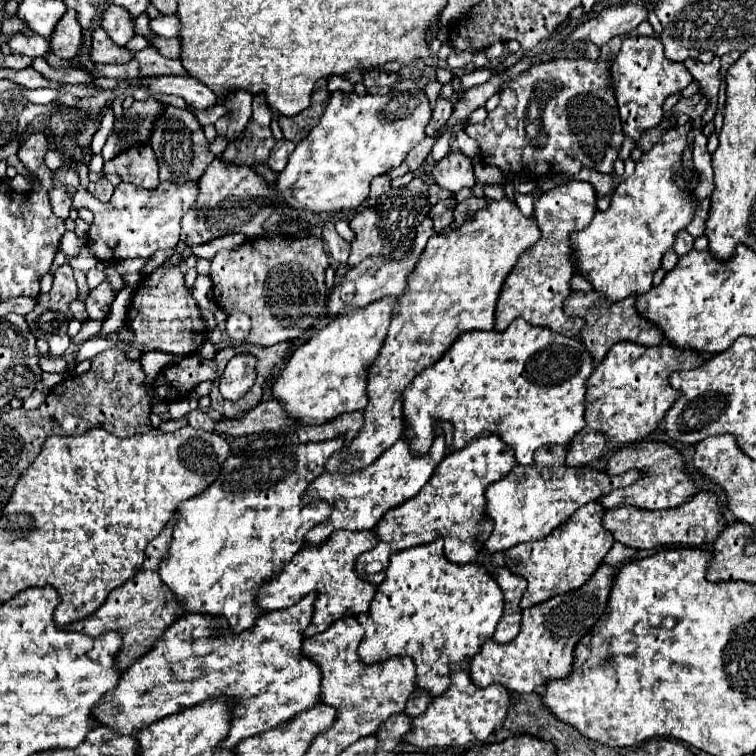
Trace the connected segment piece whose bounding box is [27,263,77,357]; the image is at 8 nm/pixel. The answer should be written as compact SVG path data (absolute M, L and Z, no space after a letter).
M69 263L61 265L53 273L53 287L49 293L39 295L35 309L27 315L27 323L35 335L41 335L49 341L49 355L59 357L69 347L67 327L73 319L73 311L69 309L71 301L77 299L77 285L73 277L73 269Z

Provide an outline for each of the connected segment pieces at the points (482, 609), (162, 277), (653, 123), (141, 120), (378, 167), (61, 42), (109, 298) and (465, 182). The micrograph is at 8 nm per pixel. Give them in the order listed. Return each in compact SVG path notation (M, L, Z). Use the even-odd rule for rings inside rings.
M441 539L397 551L389 559L387 577L377 587L369 611L357 615L357 621L365 631L365 637L359 645L359 657L361 661L371 665L393 655L409 655L415 659L417 667L417 687L427 689L433 695L441 695L449 687L449 665L463 661L465 657L473 657L481 651L481 645L489 641L495 633L497 621L503 613L503 605L505 603L501 597L501 589L497 589L493 577L477 563L451 563L443 553Z
M169 259L139 281L127 317L131 329L135 331L133 345L137 345L139 349L167 351L185 357L189 353L195 353L201 347L201 343L207 339L199 307L193 301L191 293L185 289L183 273Z
M639 35L623 39L621 51L611 63L611 77L615 81L615 97L621 113L623 133L635 141L645 129L657 127L663 117L663 101L673 93L681 93L693 81L683 63L675 63L665 57L661 41L657 41L655 37Z
M149 97L145 101L135 101L129 109L125 109L123 119L115 121L115 131L113 135L109 135L103 147L103 159L109 161L131 145L147 143L153 129L153 121L157 119L161 107L161 101Z
M397 81L387 95L371 95L371 93L357 95L355 91L353 93L335 91L329 99L329 105L321 121L301 143L297 143L295 151L289 157L287 167L279 173L277 187L281 203L299 209L311 209L315 213L359 207L369 197L371 181L403 163L407 153L425 137L429 121L431 121L429 97L413 81Z
M67 9L67 13L57 23L53 35L51 35L51 47L53 53L61 59L71 59L79 51L83 41L81 25L77 25L77 13L73 9Z
M103 281L95 291L89 293L89 297L85 299L87 305L87 313L89 317L107 317L109 315L109 305L113 303L115 295L113 289L107 281Z
M451 151L445 159L435 163L433 179L439 187L451 193L457 193L463 187L473 187L475 175L473 175L471 159L461 151Z

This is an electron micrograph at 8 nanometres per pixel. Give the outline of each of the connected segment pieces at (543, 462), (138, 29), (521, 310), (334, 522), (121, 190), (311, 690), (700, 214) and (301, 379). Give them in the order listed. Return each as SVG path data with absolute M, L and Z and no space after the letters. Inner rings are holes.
M547 445L537 449L535 465L517 465L505 475L501 481L487 487L487 515L495 521L495 529L485 541L483 549L489 553L507 551L509 547L525 541L537 541L549 535L555 527L565 523L581 505L595 501L619 487L629 487L631 483L639 481L643 473L639 469L631 469L623 475L609 475L607 471L597 471L593 467L567 467L565 445ZM551 467L553 477L543 479L541 469Z
M146 12L142 13L138 18L135 19L135 35L143 36L157 36L150 28L150 18Z
M569 181L541 195L535 203L535 219L541 227L541 239L533 249L525 251L513 271L509 273L495 309L495 329L503 331L515 317L523 317L531 325L549 327L565 337L577 337L585 325L583 317L567 317L563 313L563 301L571 293L569 279L575 269L575 249L571 245L571 233L585 229L597 211L597 193L591 183Z
M443 435L433 439L433 445L425 455L413 455L409 449L409 443L405 439L399 439L379 459L375 459L369 467L361 471L347 473L347 475L335 475L335 477L333 473L325 471L313 481L313 485L309 485L305 493L305 501L325 499L333 503L333 511L327 521L323 521L321 525L313 527L307 533L305 537L307 545L323 543L337 529L349 529L349 531L373 529L383 517L383 513L401 505L405 499L415 497L421 491L421 487L431 479L435 467L441 463L443 457L445 457L445 437Z
M66 167L55 170L55 186L73 185L75 201L73 207L87 207L93 211L95 221L89 229L87 247L97 261L107 263L107 259L125 261L125 259L147 259L155 251L175 249L181 233L181 217L189 211L189 205L197 199L197 181L173 183L163 181L157 189L141 189L129 183L119 183L111 201L101 203L95 195L91 195L85 187L81 187L77 174Z
M311 593L309 597L303 597L297 605L289 609L269 611L261 615L251 629L245 629L243 633L237 635L229 631L227 621L221 615L213 617L213 615L191 613L181 617L165 631L165 637L161 637L161 641L157 641L157 645L139 663L135 661L127 671L123 671L117 689L113 689L113 693L107 695L105 703L95 707L97 723L119 729L125 735L133 735L133 731L141 727L147 727L167 715L179 713L187 707L193 707L217 695L227 695L237 699L231 731L221 743L225 749L233 749L245 737L289 723L305 709L311 709L313 705L321 703L321 669L301 651L305 639L303 631L309 627L315 599L317 593Z
M703 199L695 211L695 217L691 219L691 223L687 225L687 231L693 235L693 237L699 237L705 233L705 223L707 223L707 213L709 213L709 199Z
M381 297L381 301L373 301L373 305L365 305L365 309L345 309L337 321L331 321L291 355L273 385L273 395L285 405L285 411L297 419L297 425L301 425L301 421L319 425L341 413L365 409L367 371L383 347L397 299L399 297Z

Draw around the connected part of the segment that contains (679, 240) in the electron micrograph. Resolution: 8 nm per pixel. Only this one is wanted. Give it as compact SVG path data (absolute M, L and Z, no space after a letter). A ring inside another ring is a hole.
M683 231L683 233L679 233L677 237L675 237L675 245L673 245L673 249L675 249L675 253L681 257L681 255L685 255L685 253L689 253L691 249L693 249L693 237L687 233L687 231Z

